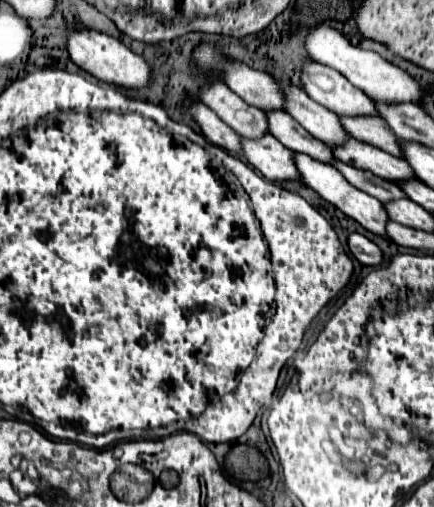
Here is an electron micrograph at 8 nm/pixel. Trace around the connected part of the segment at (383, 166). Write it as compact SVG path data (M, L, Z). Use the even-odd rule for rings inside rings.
M353 136L347 138L343 144L327 144L327 146L331 148L337 160L361 170L369 170L385 180L395 180L395 176L415 176L411 168L407 168L407 164L403 164L403 160L399 160L397 156L387 154L381 148L375 148L361 140L355 140Z

